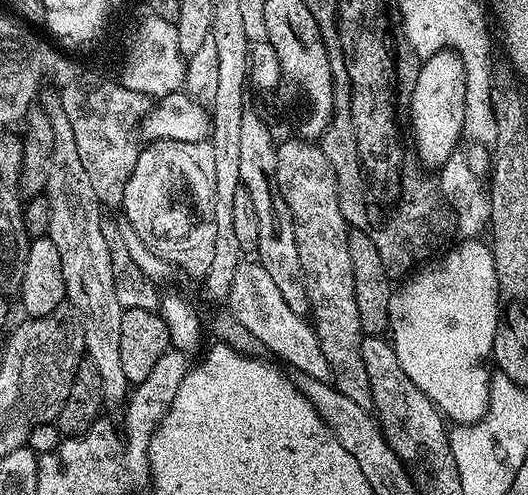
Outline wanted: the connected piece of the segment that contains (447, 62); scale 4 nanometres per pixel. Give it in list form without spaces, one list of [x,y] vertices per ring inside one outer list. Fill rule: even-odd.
[[[444,49],[433,53],[433,57],[422,60],[417,73],[417,85],[413,86],[409,108],[409,131],[413,136],[413,146],[424,168],[442,167],[463,139],[463,122],[465,121],[465,65],[463,58],[455,51]]]

